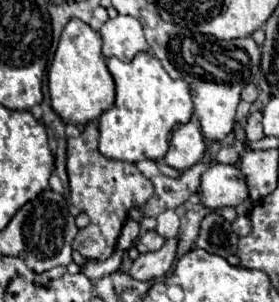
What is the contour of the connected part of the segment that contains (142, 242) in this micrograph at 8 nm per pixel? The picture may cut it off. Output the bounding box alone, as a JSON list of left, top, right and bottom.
[135,230,165,252]

